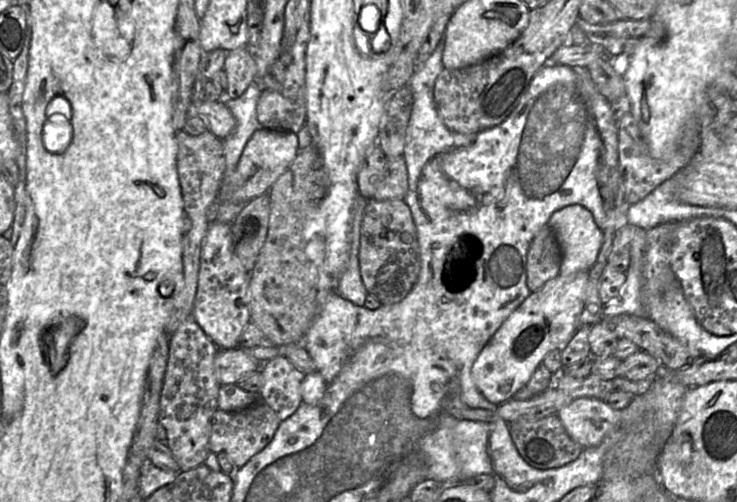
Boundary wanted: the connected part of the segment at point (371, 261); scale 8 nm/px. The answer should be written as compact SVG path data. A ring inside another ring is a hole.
M369 200L361 224L359 267L368 294L375 296L382 305L400 302L414 287L420 272L420 250L416 226L405 200Z

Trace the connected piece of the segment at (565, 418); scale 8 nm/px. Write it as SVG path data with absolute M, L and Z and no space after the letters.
M578 398L563 406L557 415L570 437L584 449L596 447L611 432L619 429L623 421L623 410L610 407L605 401L595 398Z

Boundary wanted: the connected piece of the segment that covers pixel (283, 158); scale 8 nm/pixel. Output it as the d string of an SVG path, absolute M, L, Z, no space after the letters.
M265 128L257 129L248 140L235 171L222 180L217 200L244 205L267 193L278 177L293 162L299 150L296 133Z

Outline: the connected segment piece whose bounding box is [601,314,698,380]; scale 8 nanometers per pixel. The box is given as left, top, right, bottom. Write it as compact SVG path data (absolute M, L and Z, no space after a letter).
M630 314L605 317L601 323L611 330L619 339L627 339L648 350L637 352L625 359L618 369L616 378L627 380L644 380L654 376L662 367L675 370L690 365L698 358L693 358L688 348L675 336L662 329L654 321Z

